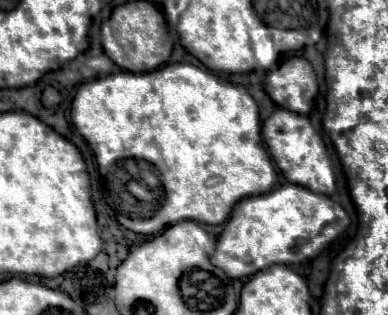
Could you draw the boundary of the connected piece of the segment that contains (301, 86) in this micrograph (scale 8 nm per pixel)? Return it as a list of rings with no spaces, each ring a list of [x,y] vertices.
[[[292,56],[276,66],[264,82],[266,94],[282,108],[308,115],[314,96],[318,95],[316,74],[310,62],[302,56]]]

